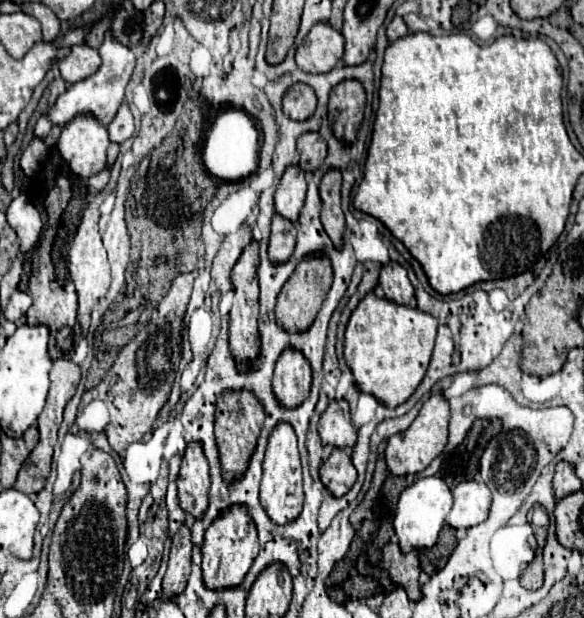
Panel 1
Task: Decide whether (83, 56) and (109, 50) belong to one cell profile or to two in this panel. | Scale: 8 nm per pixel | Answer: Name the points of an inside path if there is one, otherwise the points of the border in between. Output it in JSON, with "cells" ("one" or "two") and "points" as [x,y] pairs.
{"cells":"two","points":[[68,85],[83,81],[100,69],[101,57],[98,50]]}

